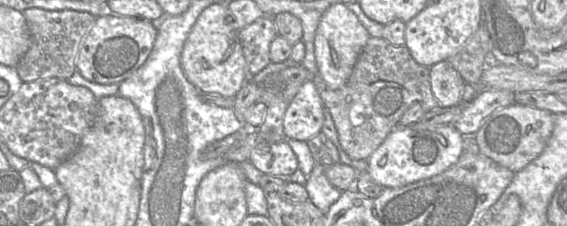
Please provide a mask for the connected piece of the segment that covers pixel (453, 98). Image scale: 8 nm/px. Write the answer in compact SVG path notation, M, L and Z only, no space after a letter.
M440 61L429 67L431 90L439 107L451 107L461 103L465 81L448 61Z

